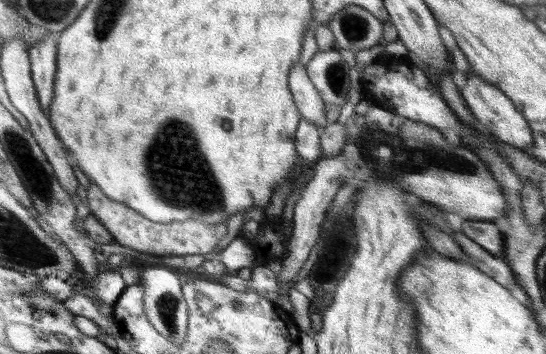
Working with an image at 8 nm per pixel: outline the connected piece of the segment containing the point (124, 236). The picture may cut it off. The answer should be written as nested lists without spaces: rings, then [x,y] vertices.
[[[90,182],[87,189],[87,202],[91,214],[95,215],[103,226],[112,234],[114,242],[121,246],[128,246],[139,252],[149,252],[149,254],[175,254],[184,257],[187,254],[207,254],[217,246],[217,236],[213,234],[213,226],[205,226],[204,222],[199,222],[193,218],[185,222],[153,222],[139,214],[136,210],[129,208],[123,202],[115,202],[107,198],[101,189]]]

